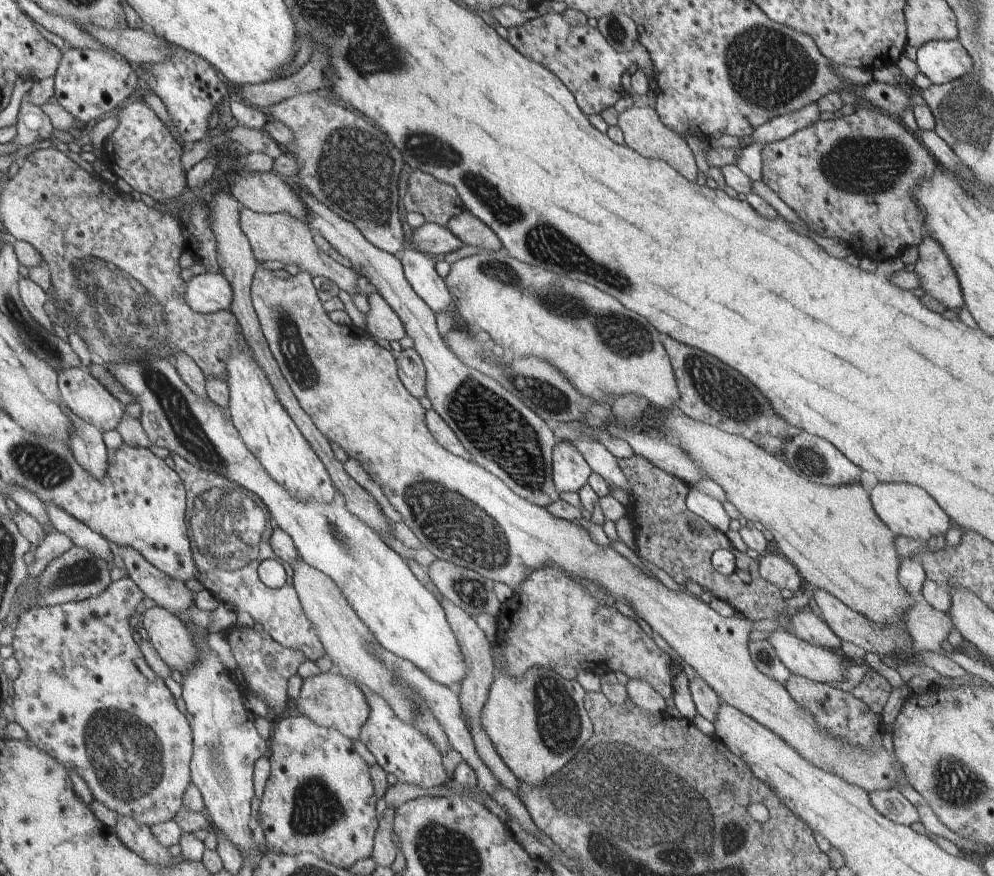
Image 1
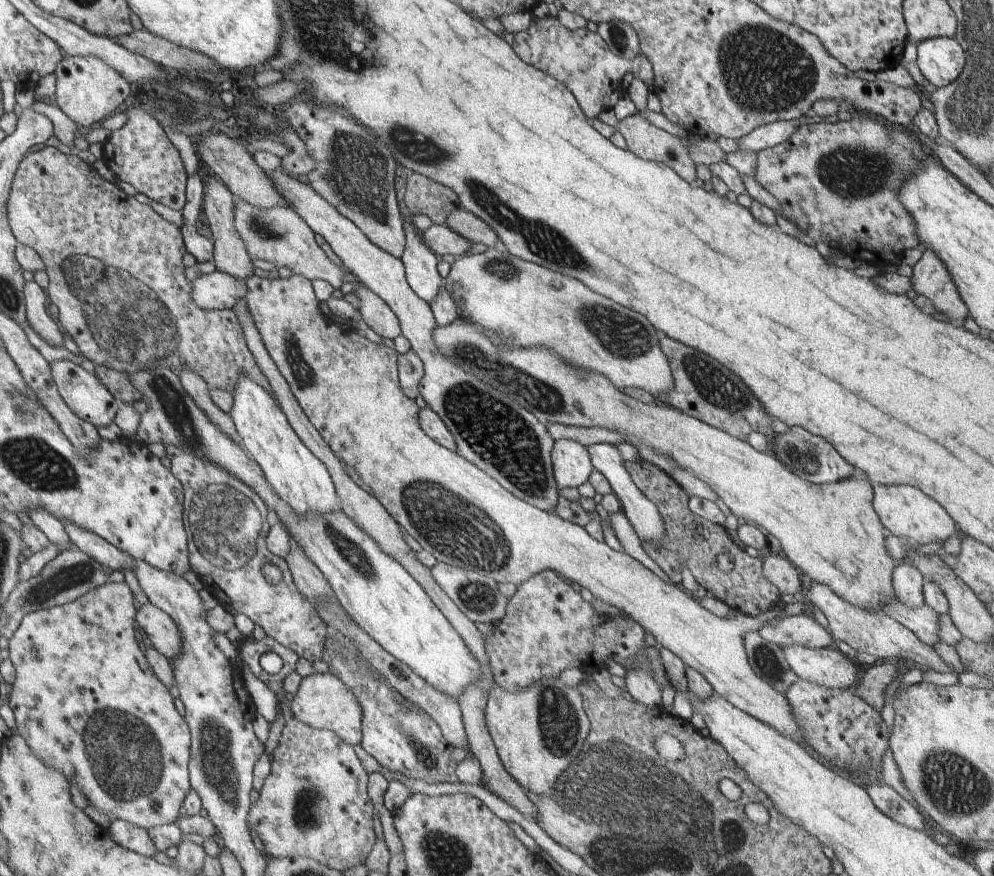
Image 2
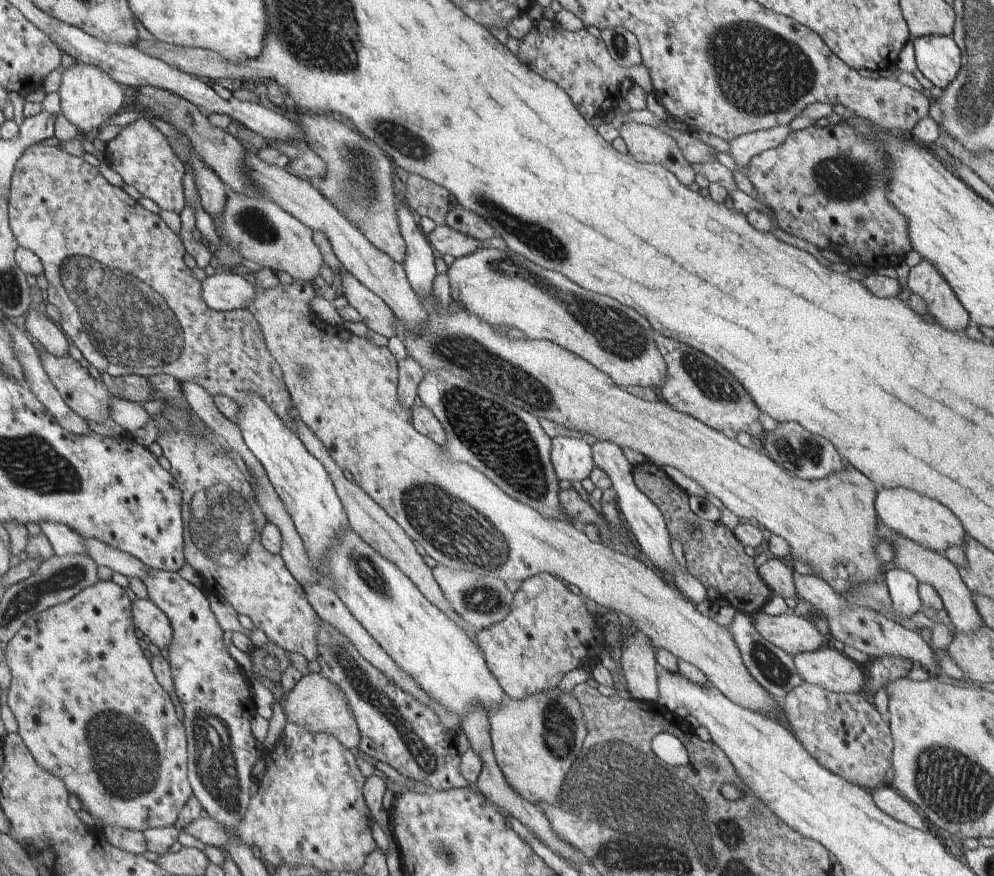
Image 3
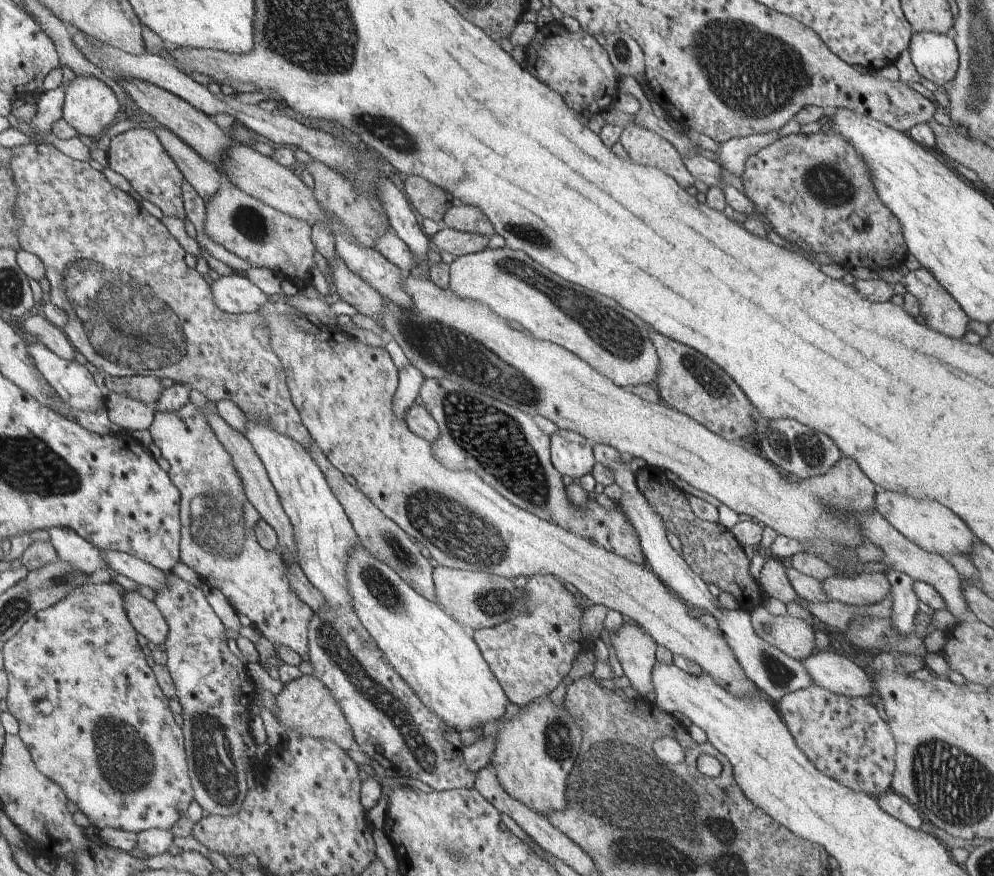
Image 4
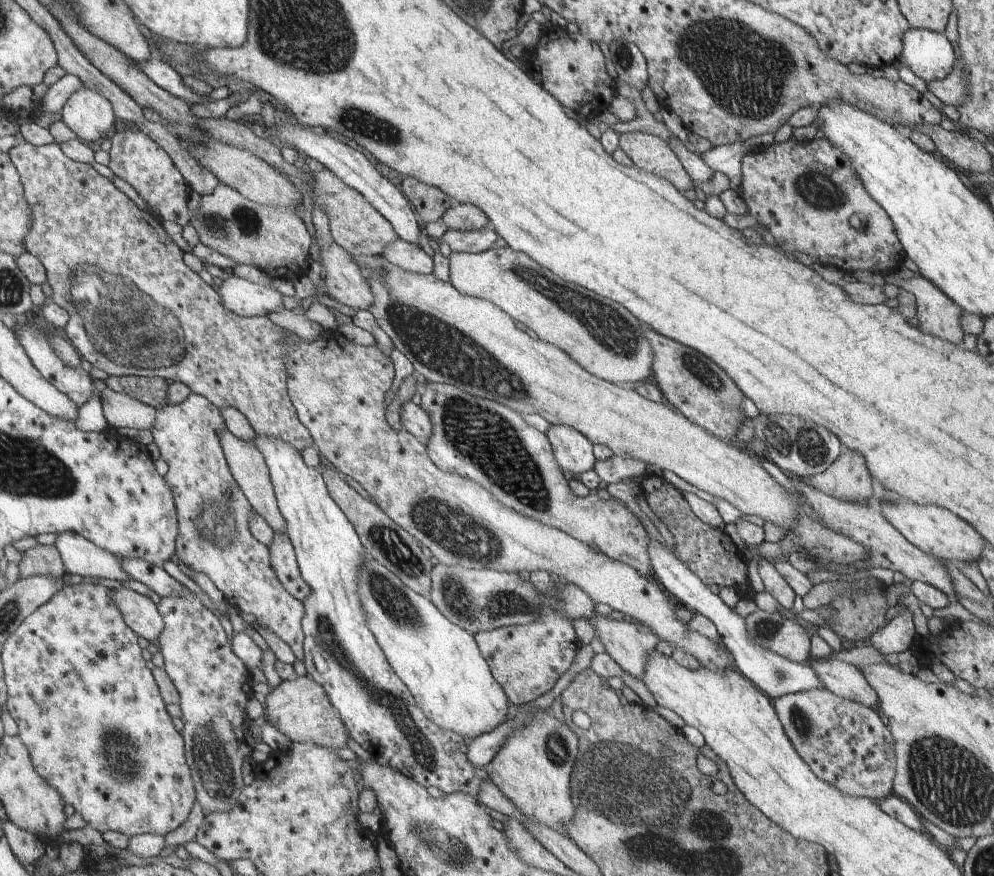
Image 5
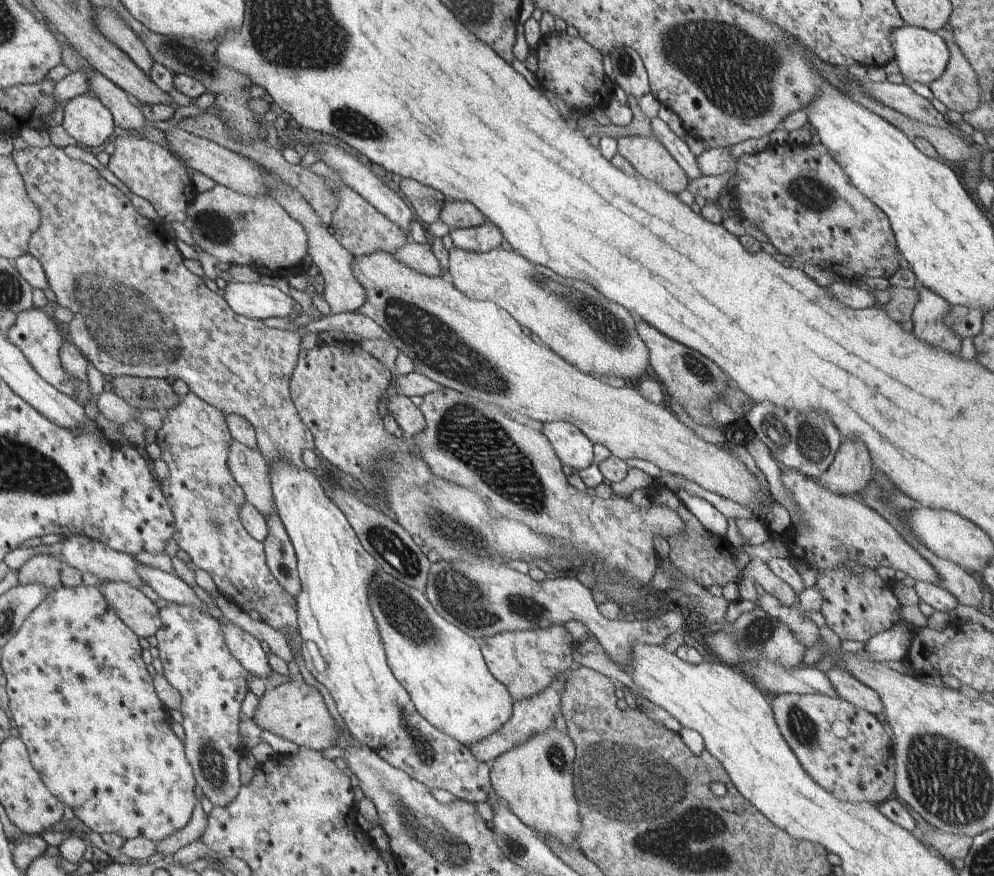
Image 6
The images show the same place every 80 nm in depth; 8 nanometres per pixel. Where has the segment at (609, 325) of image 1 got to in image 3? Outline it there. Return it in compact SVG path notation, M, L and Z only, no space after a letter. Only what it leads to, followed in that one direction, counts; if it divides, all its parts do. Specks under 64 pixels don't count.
M494 247L478 249L472 254L458 257L449 266L447 273L453 300L458 301L476 316L496 326L508 324L524 332L528 339L544 339L556 343L587 360L593 367L608 375L615 385L623 389L627 386L660 387L667 375L666 362L654 344L655 330L652 330L646 318L638 316L638 312L630 308L624 308L622 304L618 304L608 296L600 296L580 288L578 284L570 282L566 276L558 272L550 272L536 266L534 262L526 260L522 254L516 254L510 249L502 250Z

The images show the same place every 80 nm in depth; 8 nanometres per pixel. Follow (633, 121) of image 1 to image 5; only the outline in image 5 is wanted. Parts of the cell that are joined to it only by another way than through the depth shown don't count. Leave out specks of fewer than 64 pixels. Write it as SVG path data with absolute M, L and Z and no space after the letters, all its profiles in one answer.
M638 131L623 133L619 135L619 148L633 160L637 167L669 180L681 193L694 188L696 182L686 172L686 169L676 156L676 153L671 149L671 146L659 137Z

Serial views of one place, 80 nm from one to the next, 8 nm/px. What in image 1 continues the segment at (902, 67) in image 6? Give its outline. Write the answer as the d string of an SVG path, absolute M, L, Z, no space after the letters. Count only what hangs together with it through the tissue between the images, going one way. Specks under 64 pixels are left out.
M958 39L932 41L917 49L918 69L933 84L951 84L972 72L972 56Z

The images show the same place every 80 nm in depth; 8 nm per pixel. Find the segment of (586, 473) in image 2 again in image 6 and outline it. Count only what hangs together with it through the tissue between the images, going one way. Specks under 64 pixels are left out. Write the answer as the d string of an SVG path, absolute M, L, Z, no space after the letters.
M571 422L544 423L542 432L564 466L580 471L594 462L593 442Z

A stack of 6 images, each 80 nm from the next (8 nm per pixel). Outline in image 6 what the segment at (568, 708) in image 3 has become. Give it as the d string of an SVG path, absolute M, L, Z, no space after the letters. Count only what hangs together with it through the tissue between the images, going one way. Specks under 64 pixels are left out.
M555 726L543 733L532 735L526 742L515 744L509 751L498 755L491 762L490 780L491 788L502 802L505 802L511 811L525 824L533 830L537 836L548 839L556 839L562 844L574 846L580 850L578 836L582 832L581 818L577 795L574 792L573 769L574 769L574 743L566 733L559 732Z

